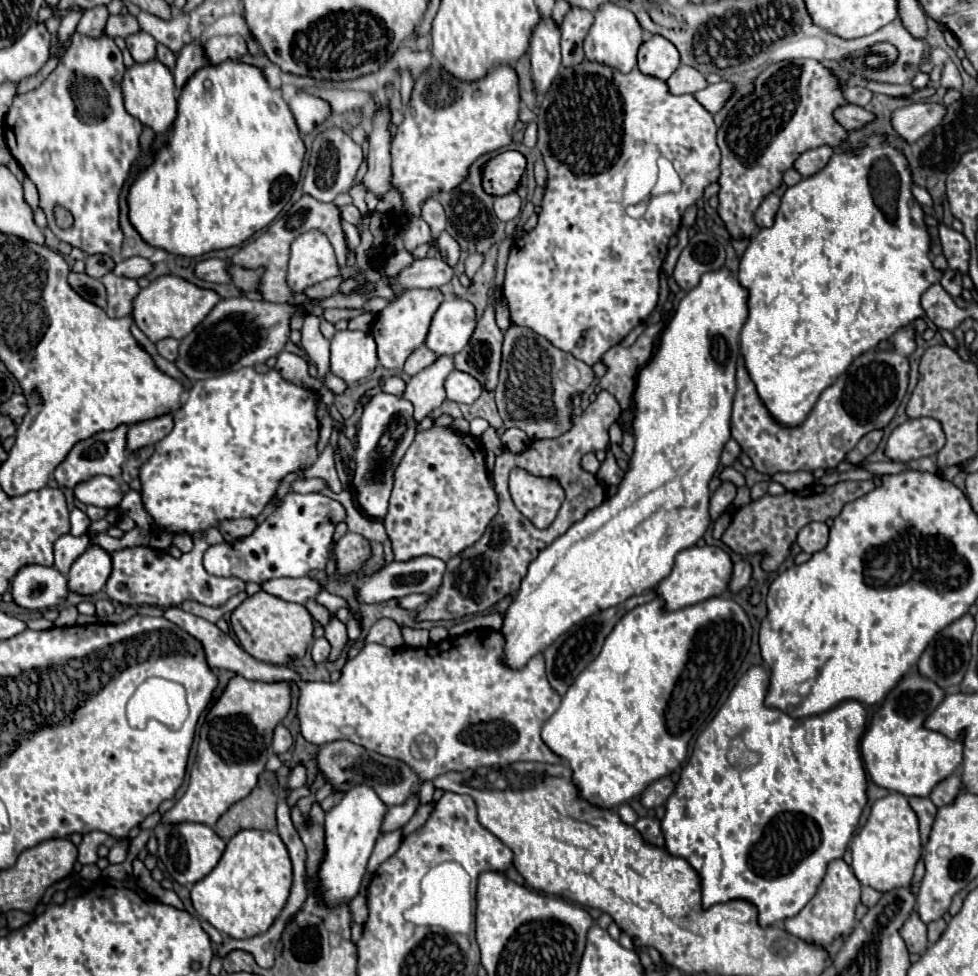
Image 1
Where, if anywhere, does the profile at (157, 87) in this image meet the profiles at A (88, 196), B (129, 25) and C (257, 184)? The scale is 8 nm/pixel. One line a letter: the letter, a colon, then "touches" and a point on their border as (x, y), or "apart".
A: touches (123, 101)
B: apart
C: touches (173, 121)

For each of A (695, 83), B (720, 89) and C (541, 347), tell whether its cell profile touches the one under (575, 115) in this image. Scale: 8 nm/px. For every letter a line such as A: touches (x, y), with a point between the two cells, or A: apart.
A: touches (676, 94)
B: touches (701, 104)
C: touches (552, 344)

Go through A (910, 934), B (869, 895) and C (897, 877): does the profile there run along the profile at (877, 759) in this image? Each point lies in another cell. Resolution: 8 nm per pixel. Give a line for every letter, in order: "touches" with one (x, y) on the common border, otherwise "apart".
A: apart
B: apart
C: touches (900, 793)

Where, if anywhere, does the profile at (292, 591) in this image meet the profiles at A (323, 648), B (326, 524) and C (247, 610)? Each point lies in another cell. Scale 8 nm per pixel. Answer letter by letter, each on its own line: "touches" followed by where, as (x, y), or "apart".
A: apart
B: touches (284, 577)
C: touches (281, 598)

